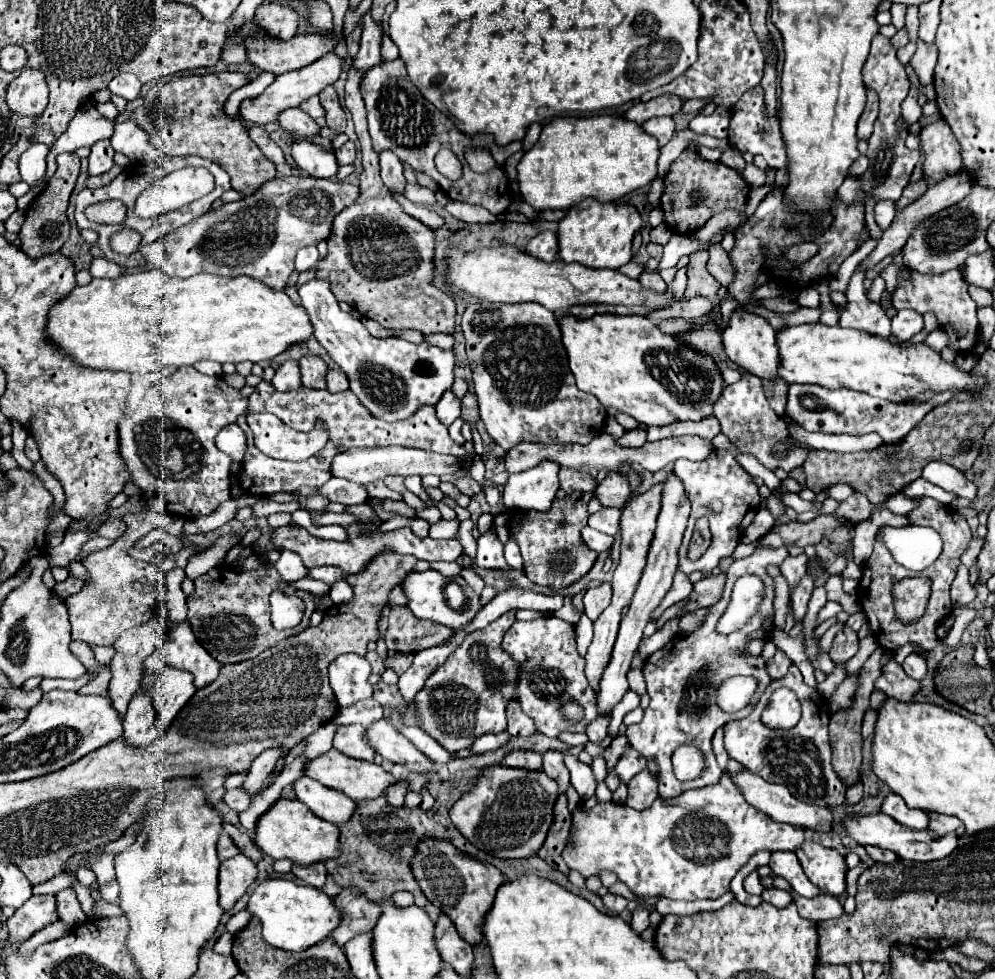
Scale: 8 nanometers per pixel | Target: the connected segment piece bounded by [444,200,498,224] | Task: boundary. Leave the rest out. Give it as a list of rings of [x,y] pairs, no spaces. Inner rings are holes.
[[[448,202],[444,206],[454,218],[466,222],[466,224],[494,224],[498,218],[490,212],[486,212],[486,208],[482,206],[470,206],[470,204],[458,204],[458,202]]]

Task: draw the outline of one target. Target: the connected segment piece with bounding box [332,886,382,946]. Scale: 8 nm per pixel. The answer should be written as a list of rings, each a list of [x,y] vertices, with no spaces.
[[[344,888],[334,902],[338,904],[338,908],[342,908],[346,912],[346,920],[342,920],[342,928],[338,928],[338,932],[334,932],[334,940],[338,946],[344,946],[350,938],[370,932],[376,922],[378,916],[382,916],[382,908],[368,900],[366,894],[360,888]]]

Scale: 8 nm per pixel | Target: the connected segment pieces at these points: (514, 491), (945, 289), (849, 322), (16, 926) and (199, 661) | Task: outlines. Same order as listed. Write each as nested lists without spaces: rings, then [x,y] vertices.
[[[542,460],[538,466],[530,470],[512,474],[504,484],[504,494],[502,494],[506,508],[548,512],[556,496],[556,490],[560,488],[558,472],[560,472],[558,464]]]
[[[950,270],[938,276],[920,276],[912,272],[912,280],[902,282],[900,288],[892,296],[894,308],[912,308],[916,312],[934,312],[938,318],[940,328],[948,336],[948,346],[956,348],[960,354],[970,352],[978,340],[978,318],[976,318],[976,304],[966,290],[966,280],[960,270]]]
[[[858,266],[844,292],[846,306],[842,306],[840,310],[840,326],[858,328],[864,332],[874,332],[876,336],[890,338],[890,318],[884,314],[880,302],[872,302],[868,298],[864,280],[866,280],[866,270]]]
[[[42,894],[42,896],[30,896],[12,918],[8,918],[8,930],[10,930],[10,942],[24,942],[34,932],[44,928],[46,924],[52,924],[58,920],[56,910],[56,896],[54,894]]]
[[[188,622],[172,626],[162,644],[162,656],[168,666],[190,672],[196,688],[204,688],[218,678],[220,664],[194,640]]]

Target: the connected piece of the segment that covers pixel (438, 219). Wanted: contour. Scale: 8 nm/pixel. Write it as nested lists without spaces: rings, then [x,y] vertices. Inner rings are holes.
[[[390,190],[390,194],[392,194],[392,198],[402,206],[402,210],[408,214],[408,216],[412,216],[412,218],[416,218],[416,220],[420,220],[422,224],[426,224],[430,230],[436,230],[436,228],[440,228],[442,224],[444,224],[444,218],[442,216],[438,216],[434,210],[430,210],[430,208],[426,208],[426,206],[418,206],[418,204],[412,204],[410,200],[406,200],[402,194],[394,194],[392,190]]]

